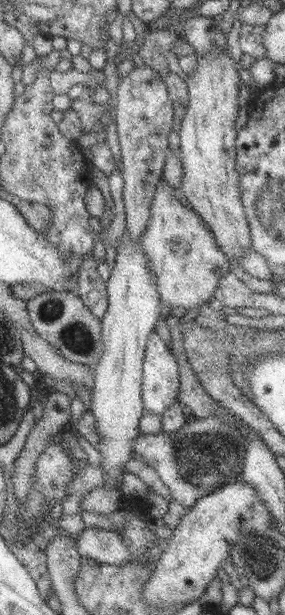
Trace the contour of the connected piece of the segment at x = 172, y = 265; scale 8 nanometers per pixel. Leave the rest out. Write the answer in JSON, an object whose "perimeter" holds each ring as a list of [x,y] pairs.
{"perimeter":[[[163,177],[157,184],[149,214],[149,225],[140,237],[148,266],[156,277],[157,289],[163,305],[199,308],[213,298],[218,281],[231,271],[228,257],[216,244],[201,217],[187,209],[175,196],[174,187]]]}

